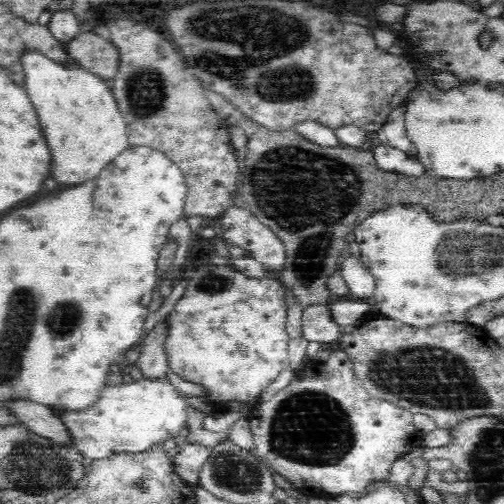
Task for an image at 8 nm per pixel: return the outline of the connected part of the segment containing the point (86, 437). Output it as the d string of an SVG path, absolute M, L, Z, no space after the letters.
M166 378L159 382L138 380L122 384L104 384L86 408L64 408L55 413L70 435L70 442L84 457L99 459L120 451L142 452L169 437L177 437L186 424L186 402Z

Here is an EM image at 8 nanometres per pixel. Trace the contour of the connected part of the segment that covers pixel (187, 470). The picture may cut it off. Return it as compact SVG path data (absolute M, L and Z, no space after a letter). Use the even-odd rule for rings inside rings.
M188 444L183 446L174 457L176 471L188 483L196 486L196 483L199 482L200 469L206 460L208 460L212 450L212 446L206 446L206 444Z

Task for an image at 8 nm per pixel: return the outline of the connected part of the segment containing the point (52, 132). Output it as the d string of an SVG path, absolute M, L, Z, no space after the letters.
M37 52L24 54L22 65L28 80L26 92L36 106L40 132L50 150L48 176L52 180L72 185L90 180L130 145L127 124L107 80L73 63L60 66Z

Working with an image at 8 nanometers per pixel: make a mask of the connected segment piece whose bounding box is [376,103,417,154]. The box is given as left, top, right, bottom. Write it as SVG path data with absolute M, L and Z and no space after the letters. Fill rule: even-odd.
M402 103L394 110L391 110L384 126L376 133L378 134L380 144L415 154L417 150L415 149L414 143L410 140L410 137L408 137L405 128L404 109L404 103Z

